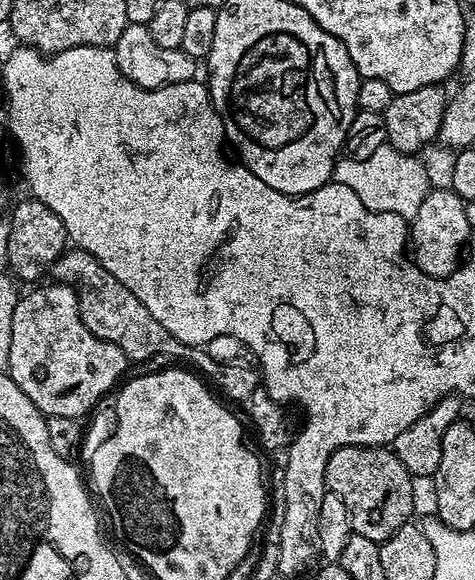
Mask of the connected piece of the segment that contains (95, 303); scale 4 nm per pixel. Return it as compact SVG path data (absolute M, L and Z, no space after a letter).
M69 248L57 259L50 273L51 276L56 276L53 278L57 282L71 285L76 290L76 298L80 300L82 323L86 323L86 327L90 327L90 331L98 335L98 339L114 343L114 347L122 350L129 362L148 361L151 357L177 357L180 360L177 362L187 363L205 378L212 377L211 384L229 402L251 402L254 391L261 388L261 374L253 366L252 370L248 365L227 365L224 361L215 361L207 353L209 351L207 348L183 345L181 341L174 339L174 335L170 335L170 331L166 331L166 327L162 327L162 323L158 323L158 319L154 319L154 315L146 311L138 295L122 287L122 283L118 283L118 279L114 279L114 275L110 275L110 271L106 271L106 267L102 267L102 263L94 259L94 255L90 255L85 249Z

